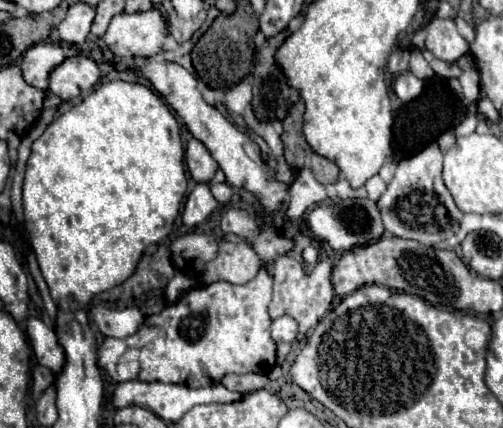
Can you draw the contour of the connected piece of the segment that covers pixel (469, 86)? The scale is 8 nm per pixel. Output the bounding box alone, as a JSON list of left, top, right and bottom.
[458,56,480,102]

